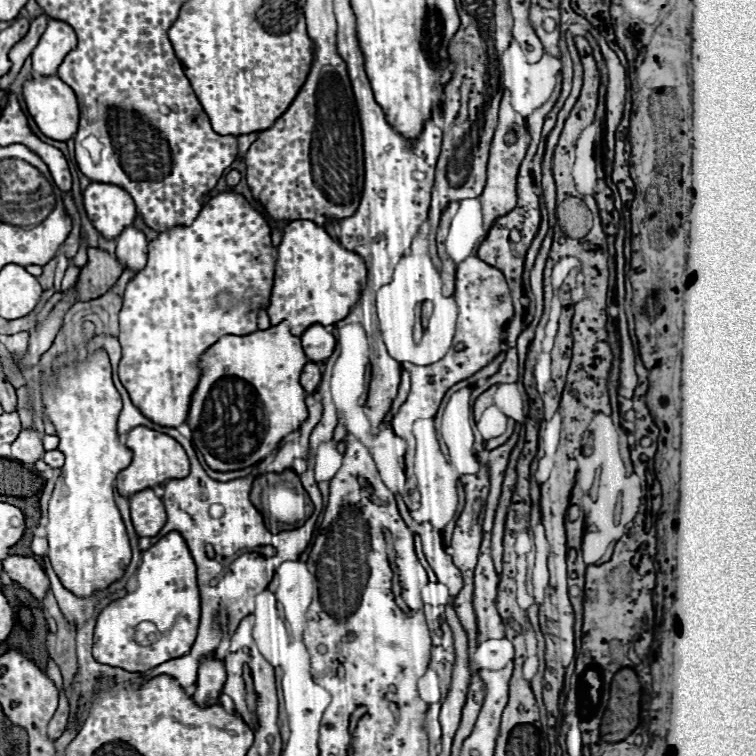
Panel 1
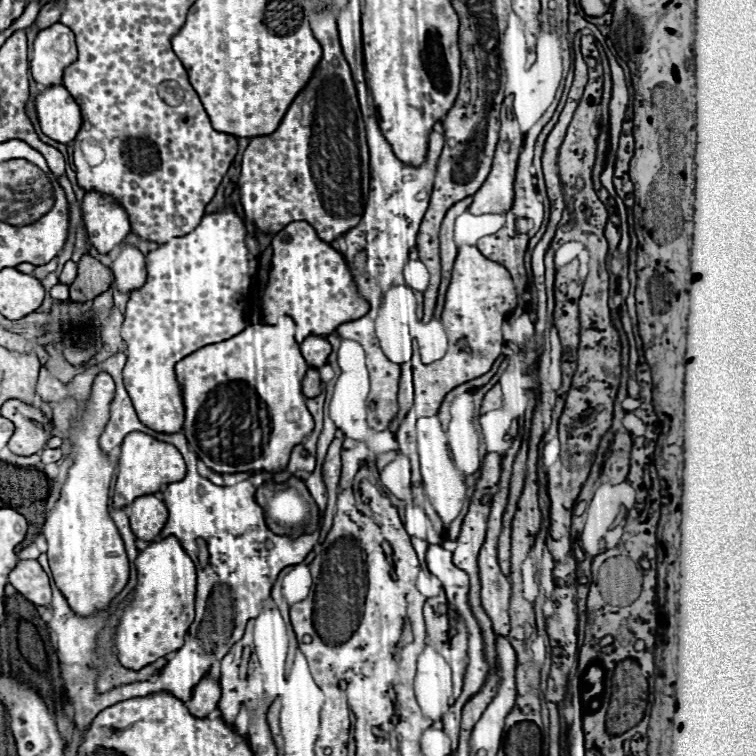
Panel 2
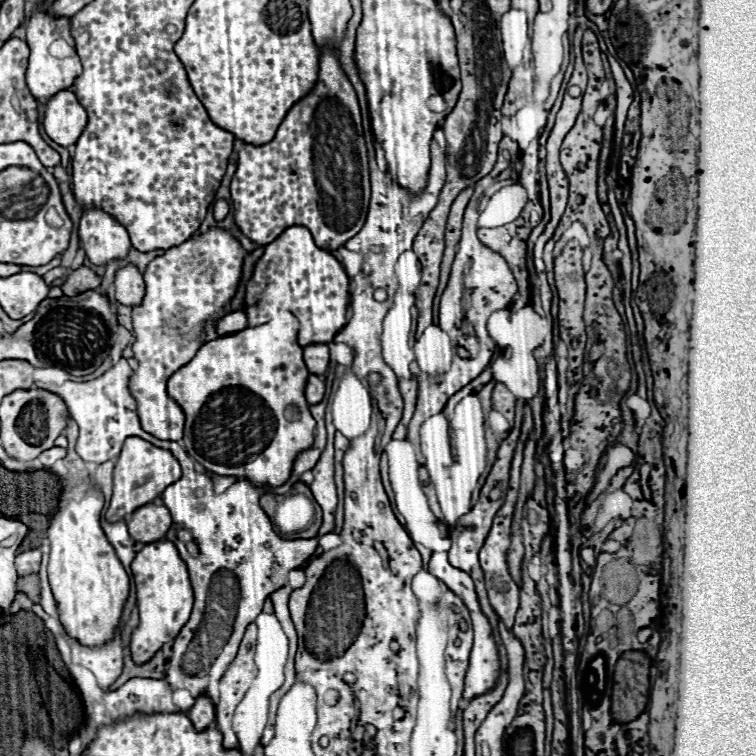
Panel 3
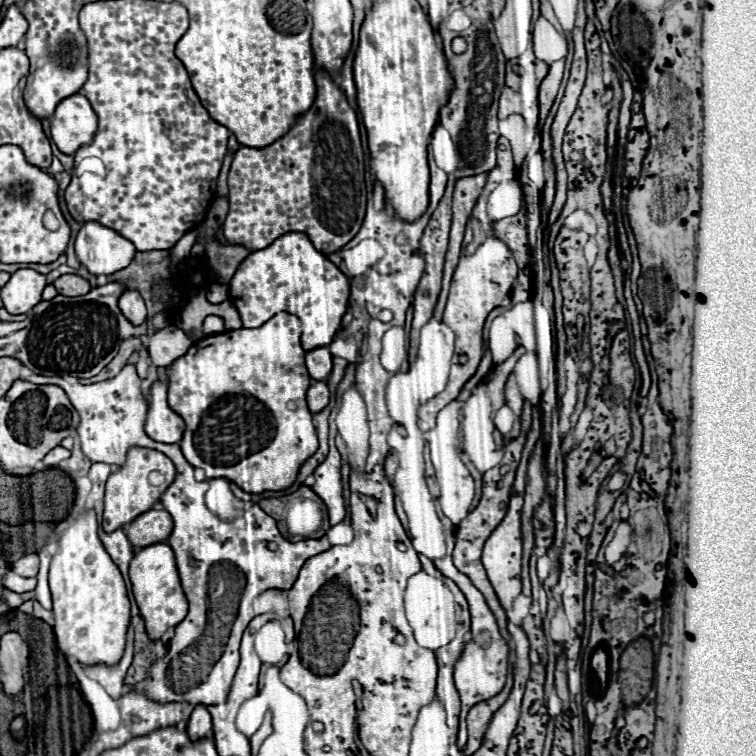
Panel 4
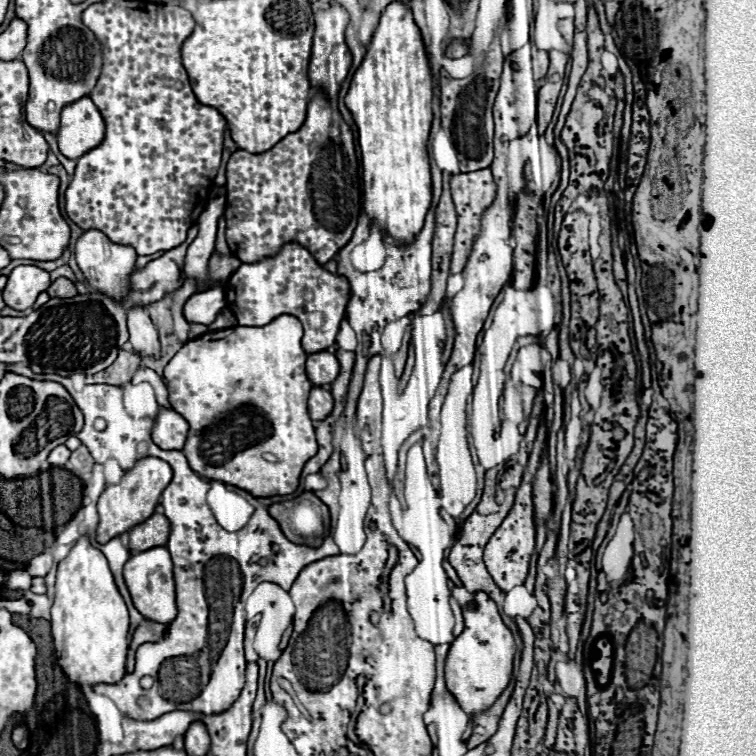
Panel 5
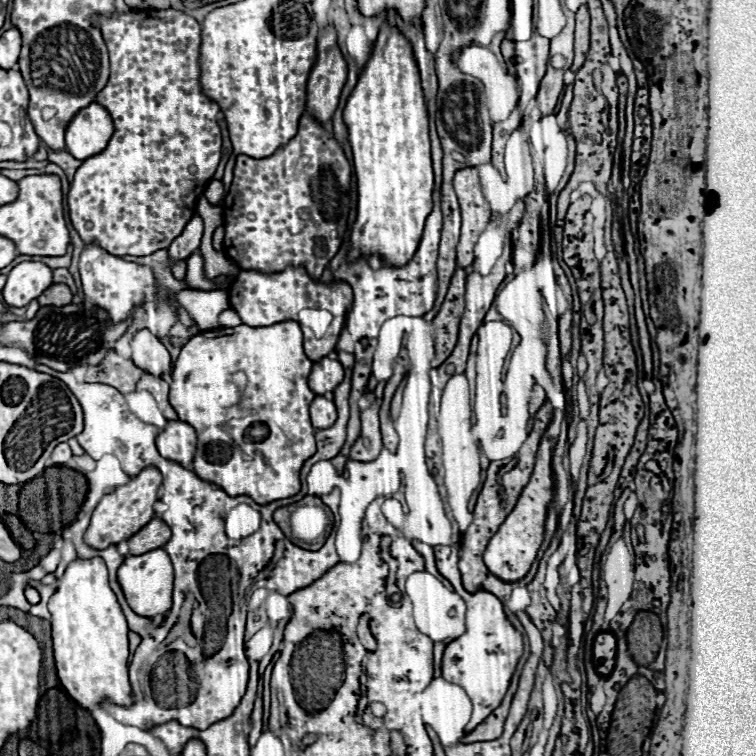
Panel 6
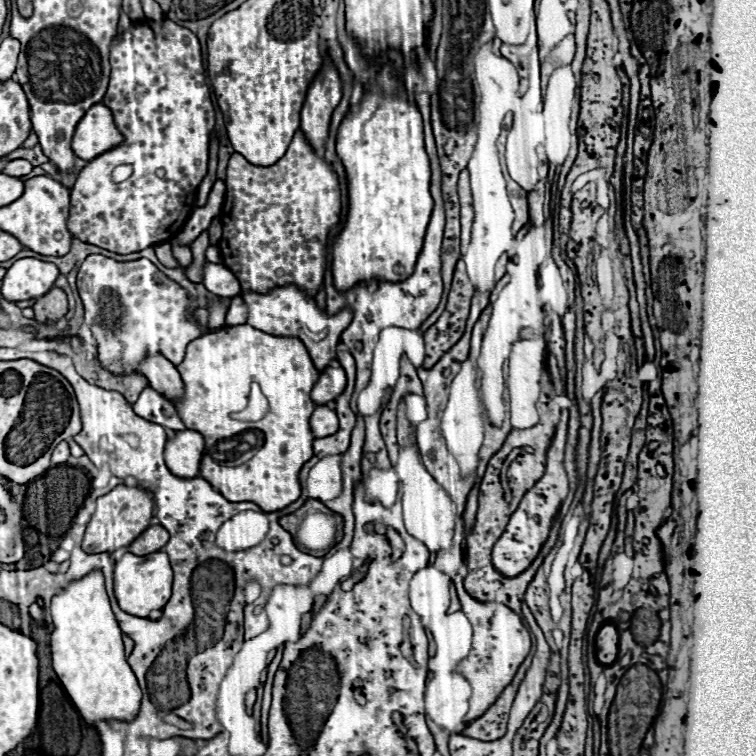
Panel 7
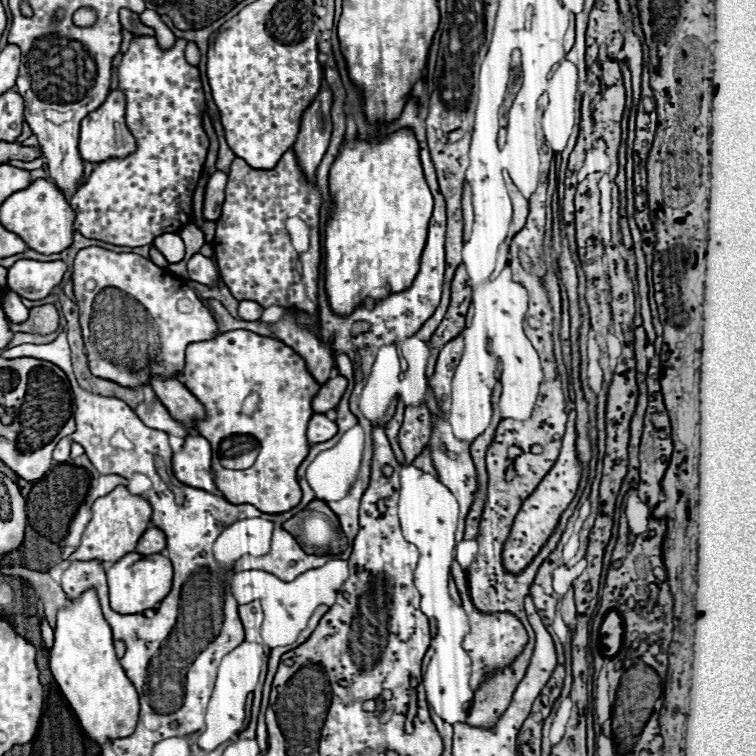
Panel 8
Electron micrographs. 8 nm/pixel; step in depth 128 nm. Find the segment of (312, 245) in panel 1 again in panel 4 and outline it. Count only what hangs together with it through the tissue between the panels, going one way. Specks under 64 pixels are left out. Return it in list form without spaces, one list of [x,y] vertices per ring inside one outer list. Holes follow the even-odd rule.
[[[288,232],[276,242],[272,242],[264,250],[252,252],[238,268],[230,282],[230,300],[238,308],[240,318],[244,328],[258,328],[264,322],[268,322],[272,316],[278,312],[290,312],[296,314],[302,322],[302,348],[304,350],[314,350],[316,346],[328,346],[336,332],[340,330],[342,316],[348,310],[348,298],[350,298],[350,282],[348,278],[324,256],[320,254],[310,238],[304,232]]]

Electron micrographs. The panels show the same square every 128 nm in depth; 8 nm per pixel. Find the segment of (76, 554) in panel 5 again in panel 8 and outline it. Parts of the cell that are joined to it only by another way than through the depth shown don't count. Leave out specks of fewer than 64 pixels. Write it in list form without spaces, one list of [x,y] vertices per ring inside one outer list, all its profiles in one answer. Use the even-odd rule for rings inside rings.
[[[90,588],[84,594],[80,594],[80,598],[70,600],[68,606],[58,610],[56,618],[58,620],[56,620],[56,628],[54,628],[54,646],[50,650],[50,670],[54,674],[54,680],[60,686],[62,694],[66,696],[72,710],[76,712],[84,732],[88,734],[90,740],[94,740],[98,744],[104,744],[106,740],[130,736],[136,728],[138,712],[140,712],[138,692],[132,686],[132,682],[128,680],[124,668],[120,666],[120,660],[118,660],[116,648],[114,648],[112,628],[102,614],[102,606],[100,606],[96,590]]]

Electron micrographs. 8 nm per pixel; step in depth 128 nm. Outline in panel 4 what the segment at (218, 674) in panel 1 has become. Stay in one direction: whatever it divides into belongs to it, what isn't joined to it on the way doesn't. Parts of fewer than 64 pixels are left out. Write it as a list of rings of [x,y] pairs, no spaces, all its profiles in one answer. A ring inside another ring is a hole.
[[[198,704],[194,708],[190,720],[188,720],[188,736],[190,736],[192,742],[196,742],[196,740],[208,736],[210,730],[212,730],[212,718],[210,718],[206,706],[204,704]]]

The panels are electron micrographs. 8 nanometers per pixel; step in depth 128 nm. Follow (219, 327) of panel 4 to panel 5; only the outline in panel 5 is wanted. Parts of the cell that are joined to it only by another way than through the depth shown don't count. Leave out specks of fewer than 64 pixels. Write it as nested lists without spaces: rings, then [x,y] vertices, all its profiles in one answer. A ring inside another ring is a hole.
[[[216,287],[188,298],[184,304],[184,318],[188,322],[210,326],[216,320],[220,308],[224,307],[226,307],[224,288]]]

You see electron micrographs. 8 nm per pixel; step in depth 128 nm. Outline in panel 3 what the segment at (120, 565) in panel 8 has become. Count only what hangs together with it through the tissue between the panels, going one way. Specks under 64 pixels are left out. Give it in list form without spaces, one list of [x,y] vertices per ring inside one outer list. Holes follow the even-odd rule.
[[[158,540],[146,544],[132,562],[136,582],[140,620],[130,636],[130,654],[136,664],[146,664],[166,642],[176,640],[182,626],[188,622],[194,602],[194,592],[186,562],[180,558],[174,542]]]

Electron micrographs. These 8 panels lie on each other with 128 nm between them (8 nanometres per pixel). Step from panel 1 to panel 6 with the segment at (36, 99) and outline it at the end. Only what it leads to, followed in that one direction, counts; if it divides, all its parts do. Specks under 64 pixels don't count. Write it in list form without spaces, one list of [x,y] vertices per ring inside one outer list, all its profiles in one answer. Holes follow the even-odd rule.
[[[96,102],[78,110],[66,128],[66,150],[78,158],[86,160],[102,152],[114,134],[114,124],[110,114]]]

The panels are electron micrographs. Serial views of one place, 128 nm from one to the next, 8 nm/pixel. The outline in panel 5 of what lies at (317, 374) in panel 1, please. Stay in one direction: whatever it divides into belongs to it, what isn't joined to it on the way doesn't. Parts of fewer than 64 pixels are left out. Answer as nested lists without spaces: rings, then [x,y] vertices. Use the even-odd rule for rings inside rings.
[[[314,386],[310,390],[308,412],[310,412],[312,420],[324,420],[332,412],[332,406],[334,406],[334,398],[328,390],[324,390],[320,386]]]

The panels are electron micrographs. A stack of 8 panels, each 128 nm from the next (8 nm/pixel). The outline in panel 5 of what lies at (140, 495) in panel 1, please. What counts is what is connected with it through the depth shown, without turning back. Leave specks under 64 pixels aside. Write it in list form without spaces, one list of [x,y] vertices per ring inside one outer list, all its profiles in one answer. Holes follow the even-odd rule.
[[[152,514],[142,524],[136,524],[128,530],[130,534],[130,550],[142,552],[156,546],[164,546],[170,536],[170,522],[164,514]]]

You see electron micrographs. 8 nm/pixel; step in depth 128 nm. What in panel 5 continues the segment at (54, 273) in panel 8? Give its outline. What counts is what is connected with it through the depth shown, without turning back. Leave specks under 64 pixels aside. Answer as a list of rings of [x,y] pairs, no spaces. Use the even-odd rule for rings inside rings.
[[[18,266],[8,276],[4,288],[4,302],[14,310],[28,310],[34,306],[36,296],[46,292],[52,284],[50,274],[38,266]]]

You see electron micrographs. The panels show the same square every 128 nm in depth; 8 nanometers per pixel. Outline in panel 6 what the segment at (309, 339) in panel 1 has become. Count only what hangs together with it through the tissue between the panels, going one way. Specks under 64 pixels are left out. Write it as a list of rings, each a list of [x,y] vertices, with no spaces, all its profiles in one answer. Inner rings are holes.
[[[324,356],[312,364],[308,384],[316,394],[328,394],[342,382],[342,378],[344,378],[342,364],[338,360]]]

